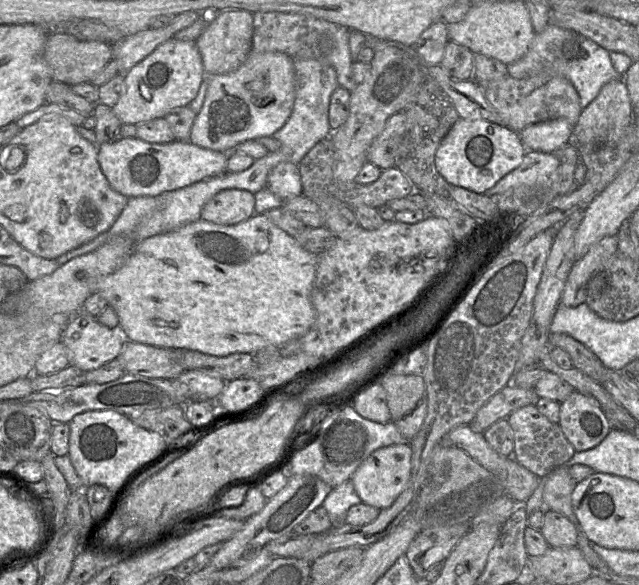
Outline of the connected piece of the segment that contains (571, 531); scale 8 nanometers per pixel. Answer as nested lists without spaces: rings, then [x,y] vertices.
[[[545,510],[540,532],[550,547],[569,548],[577,546],[577,528],[560,512]]]

